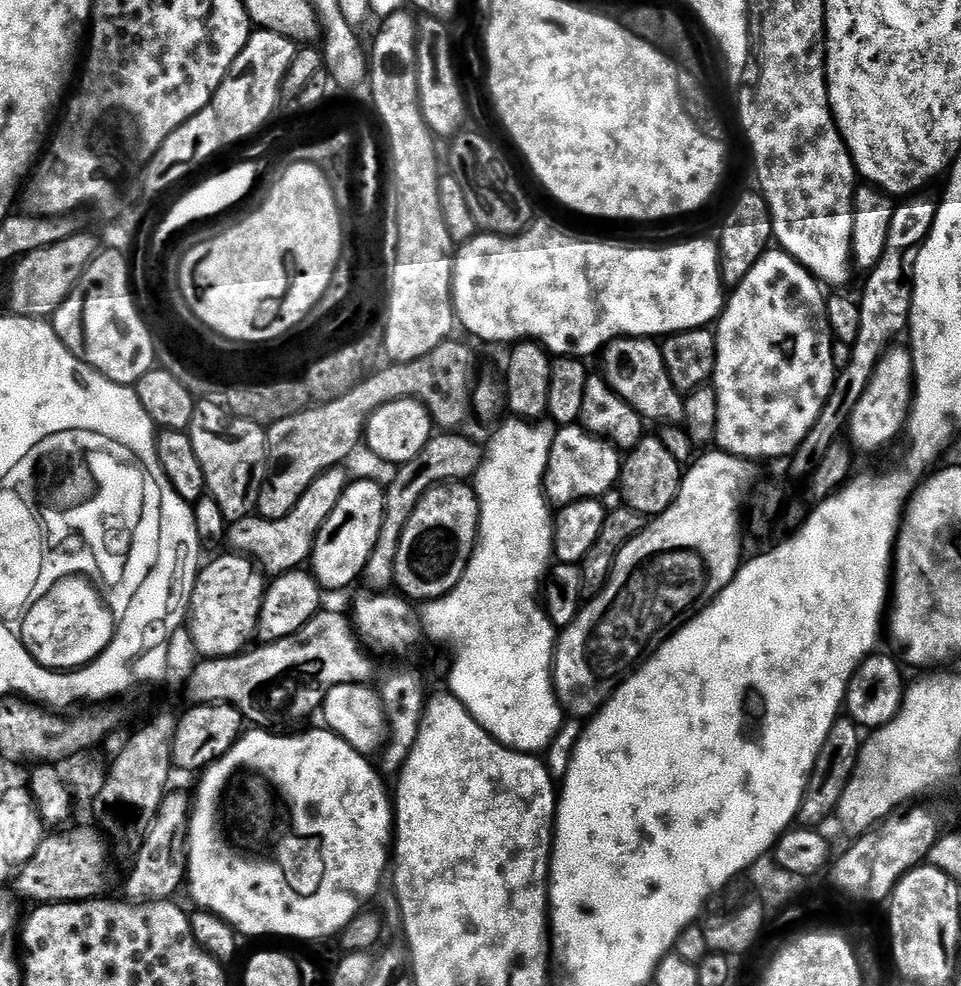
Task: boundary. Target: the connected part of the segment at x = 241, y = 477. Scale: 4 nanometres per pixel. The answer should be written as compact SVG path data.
M204 398L197 403L192 425L186 431L194 446L198 466L202 466L207 495L212 495L225 521L240 520L250 508L250 493L254 488L252 475L266 460L265 429L254 420L233 416L223 403Z

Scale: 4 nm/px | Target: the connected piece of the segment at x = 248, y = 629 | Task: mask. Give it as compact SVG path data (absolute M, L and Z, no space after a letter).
M231 554L220 556L203 565L200 575L196 577L196 585L192 591L190 624L212 624L212 632L204 632L204 640L200 636L190 636L191 643L196 651L204 658L219 658L222 656L239 656L253 643L260 627L260 611L266 591L266 576L263 571L248 556L244 554Z

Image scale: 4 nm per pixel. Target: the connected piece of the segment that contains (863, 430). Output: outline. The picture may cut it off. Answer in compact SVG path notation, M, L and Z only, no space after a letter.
M893 347L884 353L878 362L862 398L858 398L858 406L848 416L846 436L851 447L857 453L876 452L883 444L898 436L910 407L910 387L913 385L911 353L907 347Z

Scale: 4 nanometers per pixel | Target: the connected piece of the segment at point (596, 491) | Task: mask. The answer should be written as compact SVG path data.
M564 426L557 431L548 469L544 475L544 490L553 505L563 506L574 500L603 497L603 492L613 491L619 481L622 467L621 453L616 453L615 443L605 437L593 435L583 426Z

